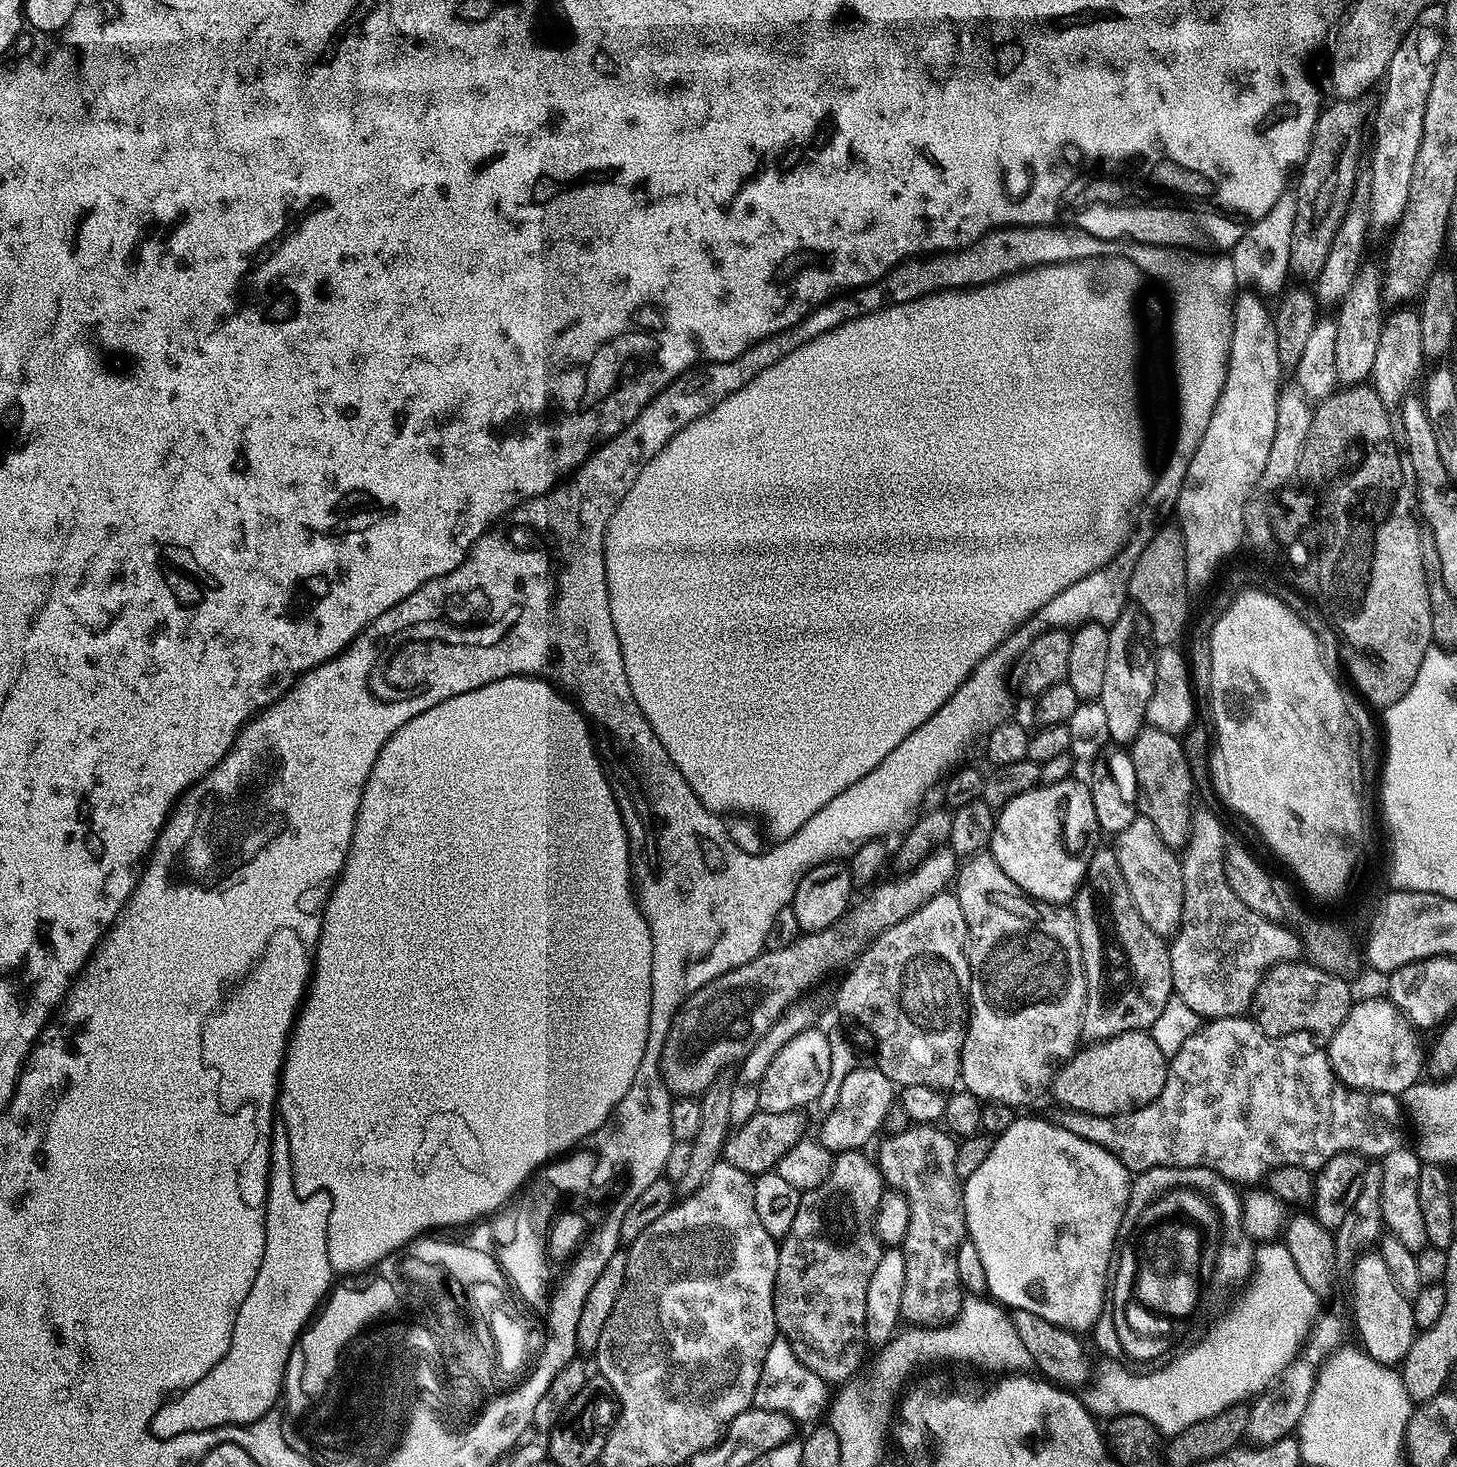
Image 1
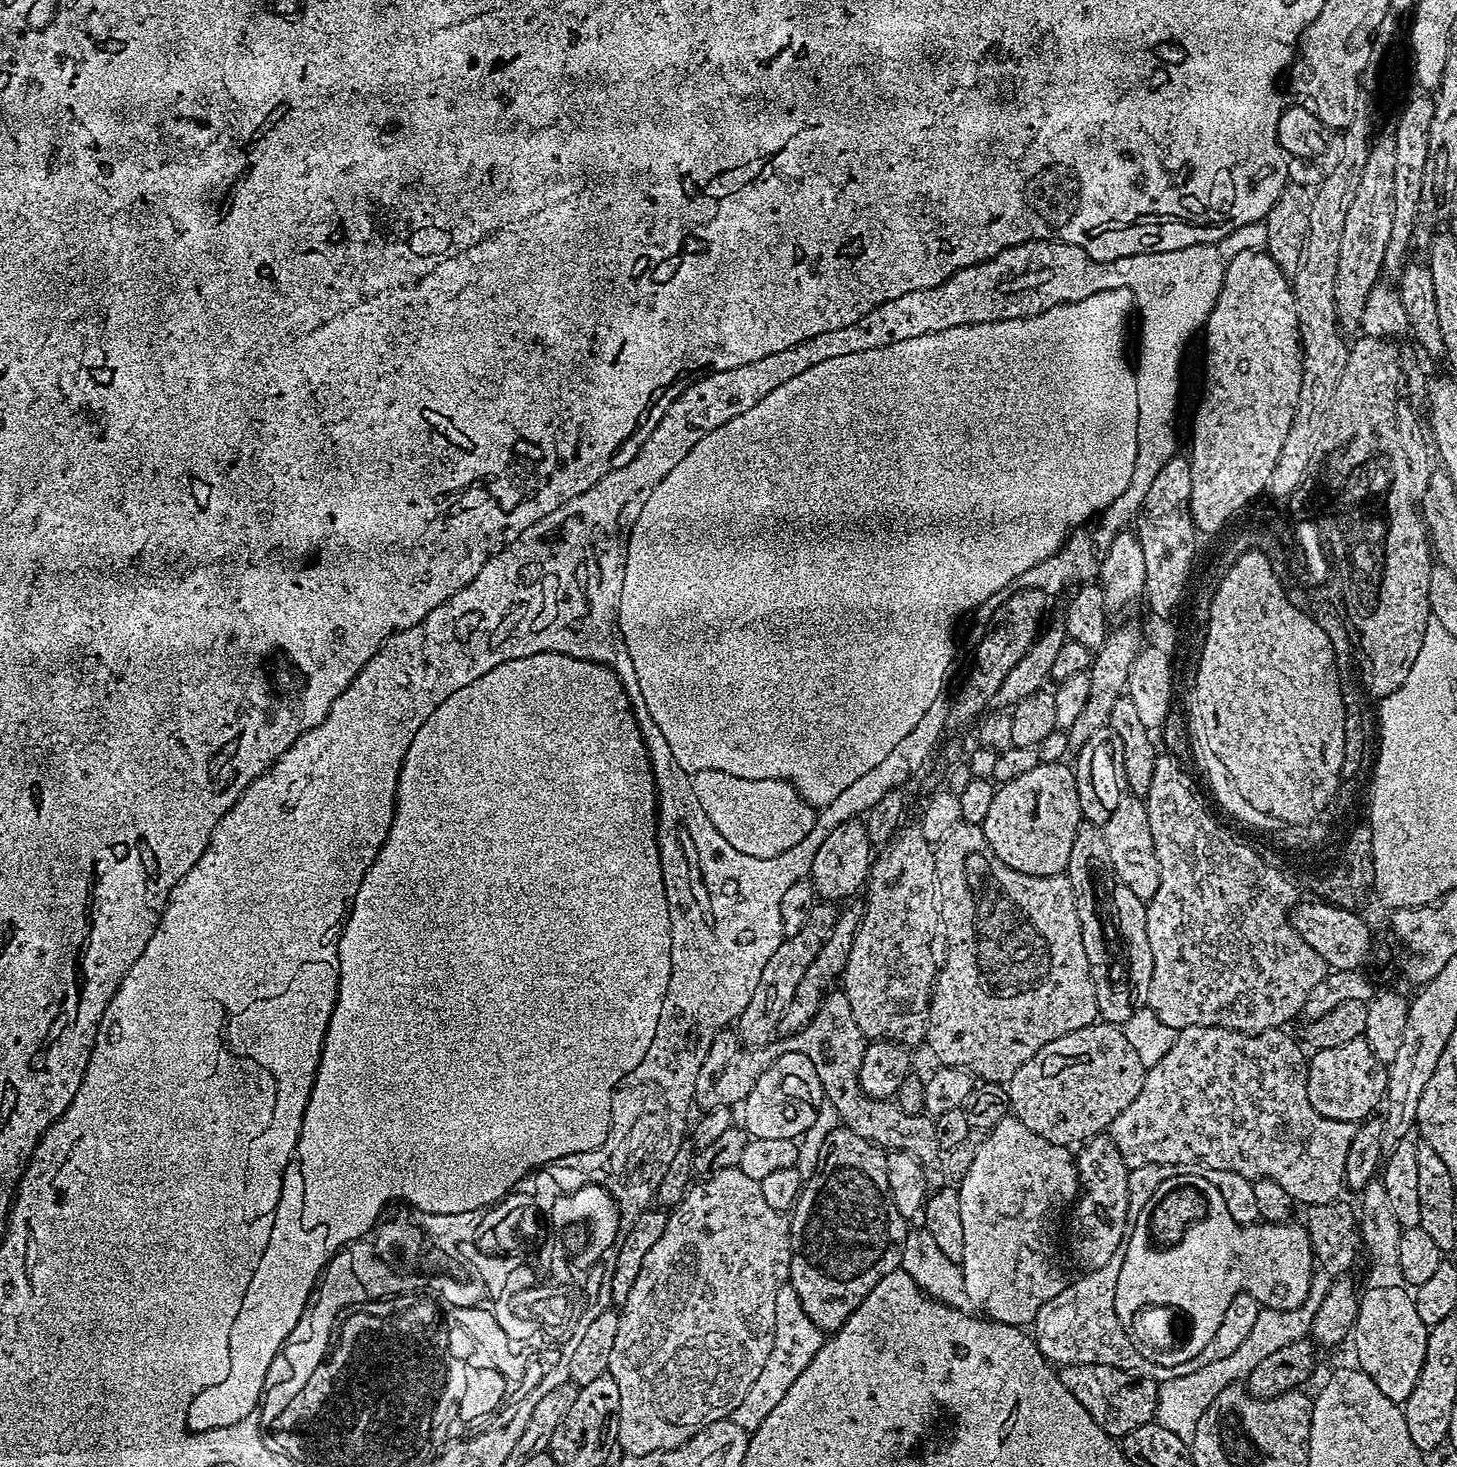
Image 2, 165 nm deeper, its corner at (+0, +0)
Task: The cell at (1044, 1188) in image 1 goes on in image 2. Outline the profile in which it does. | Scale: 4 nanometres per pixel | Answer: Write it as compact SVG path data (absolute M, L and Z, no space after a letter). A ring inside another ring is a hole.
M1011 1114L985 1135L974 1163L966 1170L966 1178L958 1184L962 1193L962 1235L966 1242L959 1266L966 1278L966 1294L977 1313L1003 1324L1028 1326L1035 1321L1038 1310L1066 1287L1063 1270L1036 1240L1044 1236L1044 1220L1040 1215L1045 1212L1052 1216L1056 1208L1067 1209L1077 1199L1081 1187L1076 1162L1071 1147L1046 1142L1046 1138L1034 1134L1034 1130L1026 1130Z

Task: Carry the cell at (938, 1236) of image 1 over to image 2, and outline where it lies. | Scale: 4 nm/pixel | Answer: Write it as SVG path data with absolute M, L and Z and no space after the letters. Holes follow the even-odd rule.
M843 990L829 991L820 1003L818 1014L806 1027L773 1040L765 1048L755 1049L751 1053L752 1065L749 1066L748 1072L740 1065L740 1059L746 1055L740 1037L732 1030L717 1034L714 1042L710 1042L708 1060L702 1066L702 1070L698 1070L698 1078L694 1081L695 1107L709 1112L715 1108L732 1108L739 1105L748 1095L750 1081L757 1080L762 1069L773 1064L783 1052L806 1054L806 1058L814 1062L814 1070L818 1074L824 1100L833 1104L840 1115L843 1127L854 1130L858 1138L866 1138L866 1142L876 1144L879 1148L893 1152L909 1152L912 1156L918 1157L925 1167L924 1173L929 1185L939 1185L942 1172L937 1165L941 1163L942 1153L935 1133L935 1119L927 1114L906 1114L905 1110L899 1108L895 1099L879 1100L867 1096L860 1085L865 1047L866 1038L862 1030L858 1030L858 1022L854 1022L854 1014L850 1010L846 994Z

